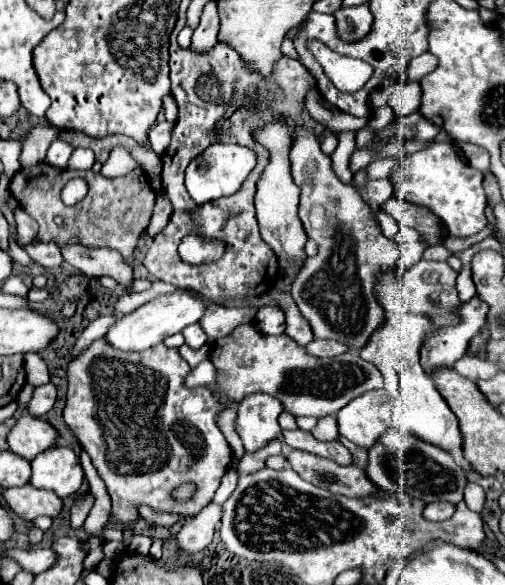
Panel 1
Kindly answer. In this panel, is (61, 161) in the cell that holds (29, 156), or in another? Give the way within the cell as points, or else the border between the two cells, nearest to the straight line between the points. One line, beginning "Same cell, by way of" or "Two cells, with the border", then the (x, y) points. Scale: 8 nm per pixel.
Two cells, with the border (44, 162), (49, 144), (52, 143), (54, 139), (57, 138)

